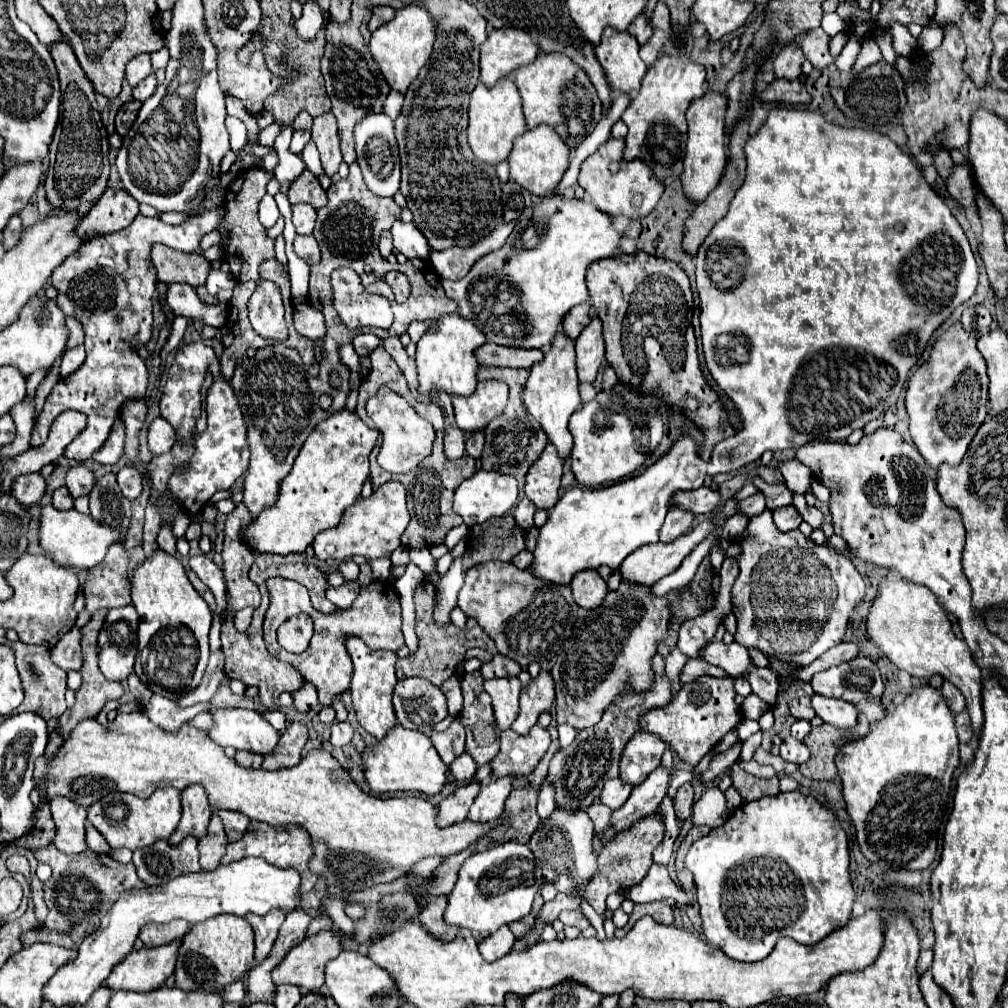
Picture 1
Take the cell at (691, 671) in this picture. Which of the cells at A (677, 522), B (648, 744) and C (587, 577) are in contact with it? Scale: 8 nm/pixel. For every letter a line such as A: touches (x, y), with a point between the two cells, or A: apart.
A: apart
B: apart
C: apart

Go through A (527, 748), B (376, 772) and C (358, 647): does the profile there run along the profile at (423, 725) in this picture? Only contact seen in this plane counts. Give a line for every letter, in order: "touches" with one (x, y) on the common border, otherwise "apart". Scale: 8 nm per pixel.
A: apart
B: touches (413, 729)
C: touches (392, 703)

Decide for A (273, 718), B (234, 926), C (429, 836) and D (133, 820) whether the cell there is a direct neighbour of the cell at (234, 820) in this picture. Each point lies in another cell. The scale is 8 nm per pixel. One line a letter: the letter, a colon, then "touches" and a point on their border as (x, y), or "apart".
A: apart
B: apart
C: touches (235, 811)
D: apart

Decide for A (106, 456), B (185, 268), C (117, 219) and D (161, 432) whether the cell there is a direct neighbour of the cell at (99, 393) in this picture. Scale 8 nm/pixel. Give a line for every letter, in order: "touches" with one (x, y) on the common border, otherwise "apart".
A: touches (106, 439)
B: touches (169, 247)
C: touches (114, 231)
D: apart

